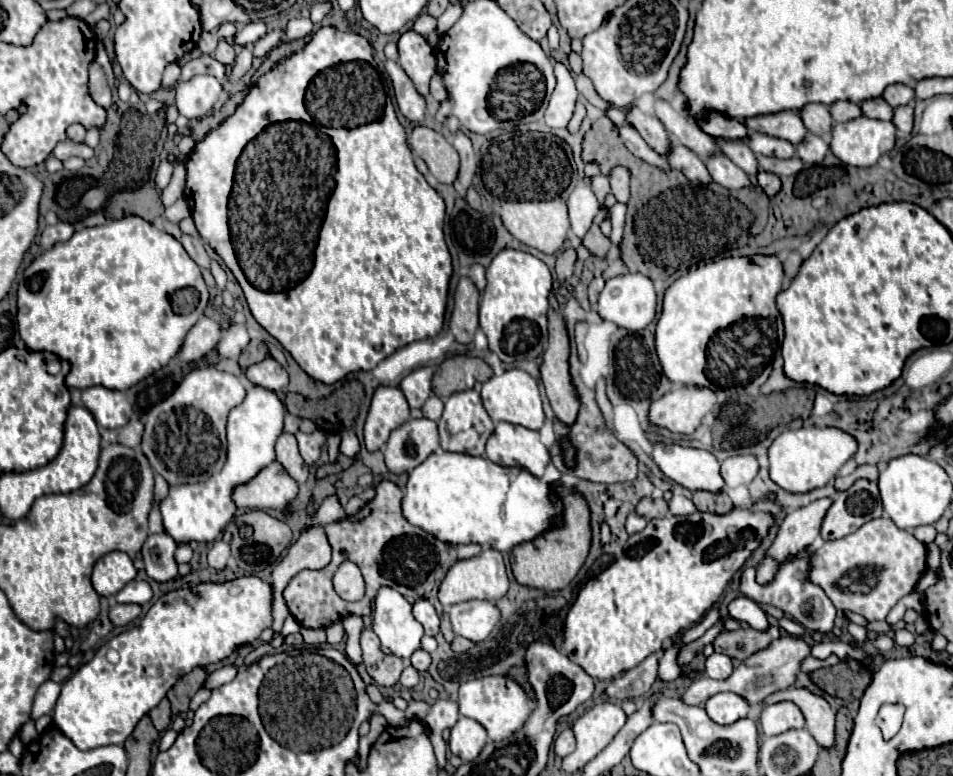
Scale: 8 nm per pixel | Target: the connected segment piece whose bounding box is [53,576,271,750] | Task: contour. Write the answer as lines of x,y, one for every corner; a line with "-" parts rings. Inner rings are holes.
243,576
243,578
231,580
231,582
223,582
223,584
207,582
207,584
197,584
197,586
193,586
193,588
181,588
181,590
167,592
165,596
161,596
161,598
149,608
149,612
145,614
145,618
141,620
141,624
137,624
137,626
129,628
127,632
123,632
123,634
115,636
113,640
109,640
105,646
101,646
101,648
95,652
95,656
93,656
91,662
83,664
71,678
67,678
67,680
63,682
61,696
59,696
57,704
55,704
55,710
53,710
53,724
55,724
79,750
93,750
93,748
107,746
107,744
119,744
119,746
121,746
121,744
127,740
127,736
133,732
133,728
137,726
137,722
139,722
151,708
155,708
155,706
165,698
165,694
173,688
173,684
175,684
183,674
189,674
189,672
191,672
193,668
197,668
197,666
203,668
203,666
207,666
207,664
215,664
215,662
225,660
225,658
231,656
239,646
243,646
243,644
253,644
253,642
259,638
259,634
261,634
265,628
269,628
269,626
271,626
271,586
269,586
267,582
255,578
255,576
-
109,648
115,648
115,650
119,652
119,662
117,662
117,664
111,664
111,662
105,658
105,654
107,654

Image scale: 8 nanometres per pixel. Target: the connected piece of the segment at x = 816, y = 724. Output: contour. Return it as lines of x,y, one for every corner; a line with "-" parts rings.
791,688
791,690
785,690
785,692
771,694
764,702
771,705
779,702
779,700
791,700
799,706
799,710
803,712
803,716
807,720
807,730
811,732
811,736
815,738
815,742
821,748
831,748
833,746
833,740
835,740
835,712
827,704
827,700
811,694
805,688

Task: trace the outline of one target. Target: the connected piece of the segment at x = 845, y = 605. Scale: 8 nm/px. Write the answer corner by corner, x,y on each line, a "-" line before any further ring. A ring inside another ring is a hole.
887,514
863,524
857,532
853,532
841,540
825,542
821,548
817,548
813,552
813,558
811,558
811,580
825,590
825,594
831,598
833,606
837,610
857,612
867,622
885,620
887,614
891,612
891,608
899,602
899,598
909,594
925,572
927,572
925,544
919,542
911,530
899,530

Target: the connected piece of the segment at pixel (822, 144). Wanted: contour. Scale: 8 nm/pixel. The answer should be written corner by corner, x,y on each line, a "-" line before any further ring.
807,134
807,138
795,148
797,148
797,156
805,164
811,164
811,166
821,164
825,160
825,154
829,152
829,144
823,138
815,136
815,134

